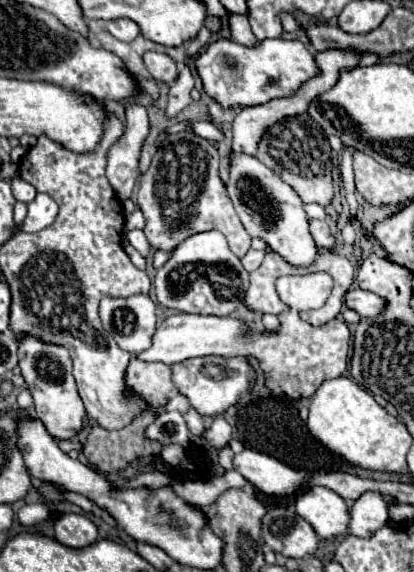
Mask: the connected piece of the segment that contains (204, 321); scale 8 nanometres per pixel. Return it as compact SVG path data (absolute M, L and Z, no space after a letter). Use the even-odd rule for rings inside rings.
M286 311L278 315L278 331L252 333L242 319L216 317L216 315L192 315L178 313L170 315L156 329L152 347L138 353L142 361L162 361L174 365L192 357L220 355L220 357L254 357L264 371L264 385L278 397L290 401L302 401L314 395L324 379L340 377L346 371L350 331L344 321L332 319L328 325L308 325L300 319L296 311Z

